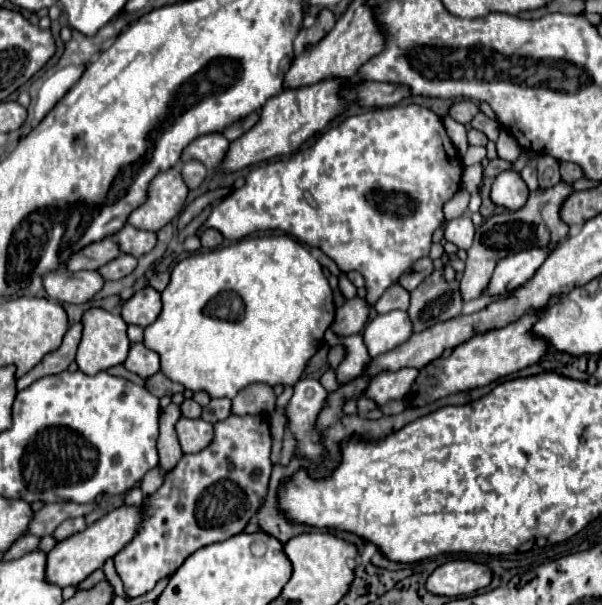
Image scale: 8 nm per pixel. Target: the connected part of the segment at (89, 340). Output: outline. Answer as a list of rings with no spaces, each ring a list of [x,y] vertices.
[[[89,308],[83,314],[81,324],[83,324],[83,336],[75,356],[75,362],[81,372],[97,374],[111,366],[123,364],[123,358],[127,358],[127,350],[129,350],[129,338],[127,338],[127,324],[119,314],[107,312],[103,308]]]

